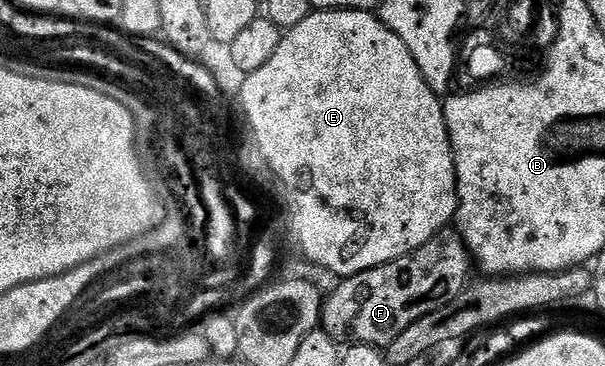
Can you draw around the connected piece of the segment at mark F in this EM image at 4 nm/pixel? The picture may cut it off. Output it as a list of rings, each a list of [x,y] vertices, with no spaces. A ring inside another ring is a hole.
[[[447,234],[435,235],[405,257],[340,278],[335,292],[326,296],[321,312],[322,330],[335,341],[349,339],[352,344],[386,349],[393,337],[405,333],[413,321],[457,298],[468,282],[469,254],[458,234]]]

